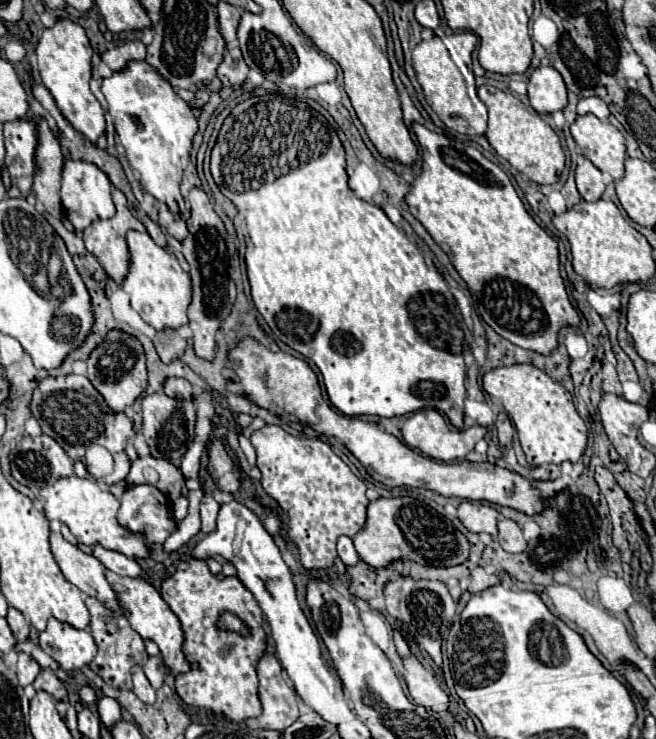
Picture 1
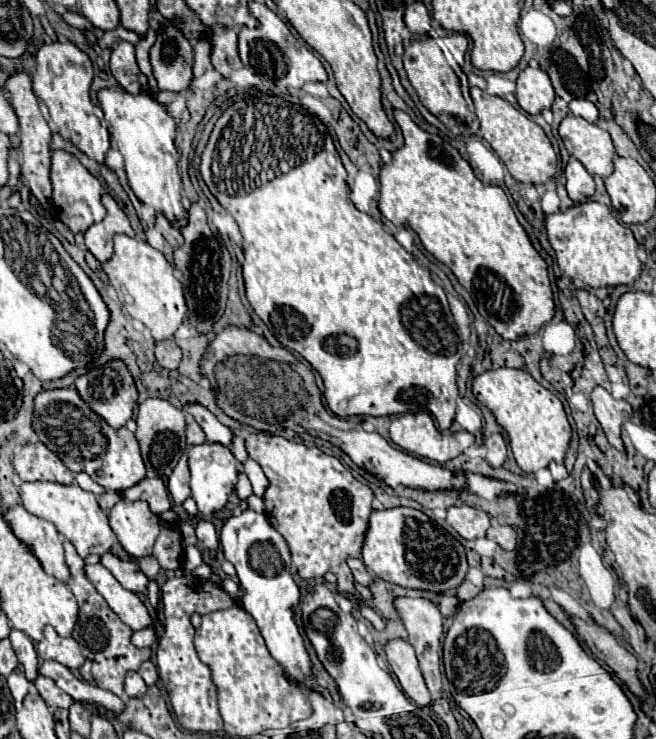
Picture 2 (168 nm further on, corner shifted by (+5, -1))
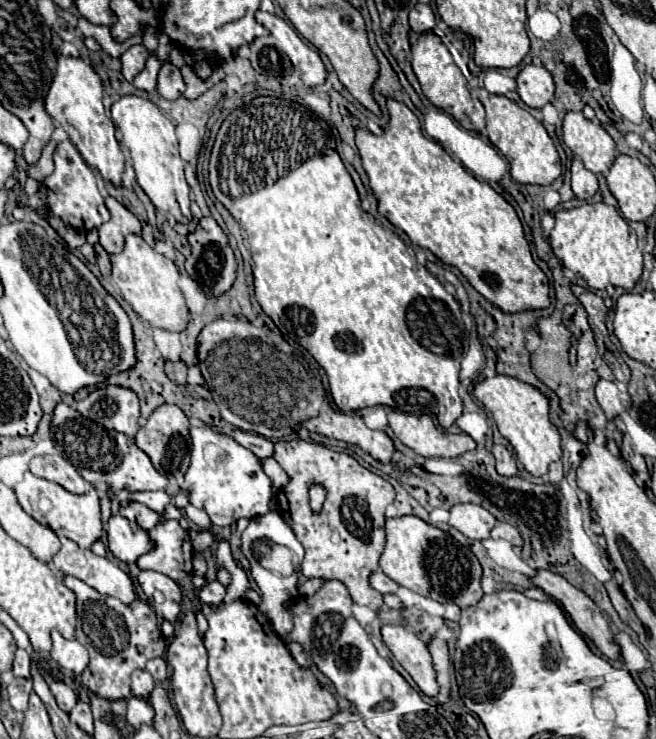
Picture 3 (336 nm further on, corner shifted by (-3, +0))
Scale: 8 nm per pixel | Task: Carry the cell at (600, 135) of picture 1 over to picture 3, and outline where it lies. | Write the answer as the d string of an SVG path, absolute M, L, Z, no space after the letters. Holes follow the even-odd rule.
M568 112L564 116L564 126L562 126L562 138L566 142L566 146L582 158L584 166L594 172L594 174L606 174L610 170L610 166L614 164L616 160L616 144L612 140L612 136L600 126L600 124L594 124L592 120L586 120L582 112Z

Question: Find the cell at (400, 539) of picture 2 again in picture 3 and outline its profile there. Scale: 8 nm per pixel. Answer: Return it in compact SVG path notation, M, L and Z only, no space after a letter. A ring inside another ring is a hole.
M398 516L386 520L386 548L380 556L380 568L396 584L406 586L438 602L454 602L460 608L472 606L482 598L478 558L444 530L424 522L418 516Z

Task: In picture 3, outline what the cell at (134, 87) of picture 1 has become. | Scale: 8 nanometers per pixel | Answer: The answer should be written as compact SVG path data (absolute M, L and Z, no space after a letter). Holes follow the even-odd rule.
M122 96L118 102L114 102L112 120L122 134L122 142L130 150L136 180L156 210L172 212L177 222L188 224L192 214L188 210L188 194L184 194L188 184L184 180L184 160L178 154L178 140L174 132L176 126L150 100L140 96Z

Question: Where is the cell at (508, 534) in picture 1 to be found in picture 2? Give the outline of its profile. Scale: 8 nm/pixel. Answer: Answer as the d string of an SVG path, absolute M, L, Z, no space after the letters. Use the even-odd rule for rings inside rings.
M494 525L494 527L490 527L486 537L496 541L506 551L512 551L516 547L516 531L512 527L508 527L508 525Z

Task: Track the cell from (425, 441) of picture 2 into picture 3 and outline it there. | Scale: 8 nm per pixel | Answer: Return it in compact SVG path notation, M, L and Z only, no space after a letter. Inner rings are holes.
M394 410L388 414L388 424L396 438L420 456L458 458L476 448L468 434L448 434L434 424L428 414L408 414Z

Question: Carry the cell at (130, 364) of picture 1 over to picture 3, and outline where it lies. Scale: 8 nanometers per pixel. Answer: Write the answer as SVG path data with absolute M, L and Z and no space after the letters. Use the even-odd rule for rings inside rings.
M98 386L76 408L82 416L126 436L136 436L140 428L140 400L134 390L124 386Z

